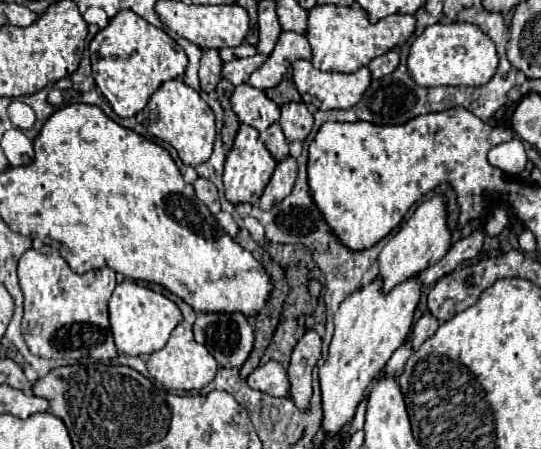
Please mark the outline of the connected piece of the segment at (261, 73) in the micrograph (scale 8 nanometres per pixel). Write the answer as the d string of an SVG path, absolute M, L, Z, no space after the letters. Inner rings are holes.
M284 31L276 43L276 49L268 57L268 61L250 75L248 83L260 91L272 89L282 81L286 69L294 61L310 59L310 57L312 57L312 49L310 49L308 39L304 35Z

